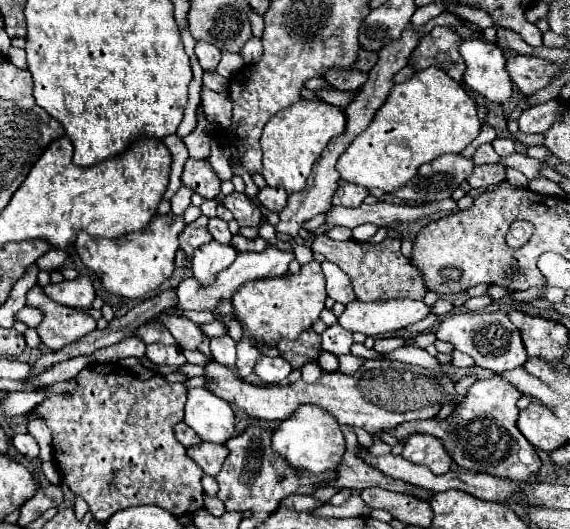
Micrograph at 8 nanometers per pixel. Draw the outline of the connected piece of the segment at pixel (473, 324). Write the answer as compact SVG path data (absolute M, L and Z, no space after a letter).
M454 313L448 315L438 331L436 337L440 341L450 341L456 349L468 353L476 365L494 369L494 371L506 371L506 369L516 369L526 363L526 349L522 345L520 331L510 323L508 315L504 313Z

